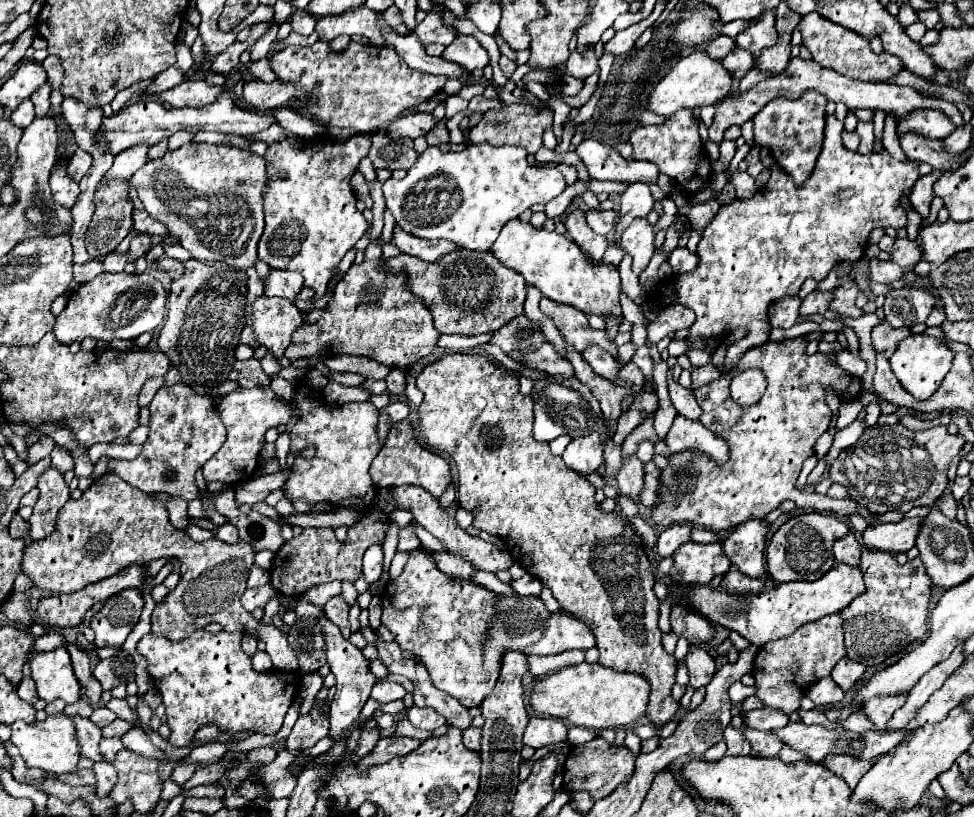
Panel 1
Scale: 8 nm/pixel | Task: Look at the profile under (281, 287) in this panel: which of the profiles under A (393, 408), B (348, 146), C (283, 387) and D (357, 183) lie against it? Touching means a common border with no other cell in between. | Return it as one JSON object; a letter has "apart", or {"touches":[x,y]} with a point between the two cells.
{"A":"apart","B":{"touches":[291,271]},"C":"apart","D":"apart"}

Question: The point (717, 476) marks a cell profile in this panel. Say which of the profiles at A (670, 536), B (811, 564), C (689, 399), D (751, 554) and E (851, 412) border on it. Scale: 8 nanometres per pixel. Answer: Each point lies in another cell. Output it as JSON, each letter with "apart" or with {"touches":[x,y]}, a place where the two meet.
{"A":{"touches":[680,523]},"B":{"touches":[827,512]},"C":{"touches":[698,404]},"D":{"touches":[748,520]},"E":{"touches":[849,401]}}

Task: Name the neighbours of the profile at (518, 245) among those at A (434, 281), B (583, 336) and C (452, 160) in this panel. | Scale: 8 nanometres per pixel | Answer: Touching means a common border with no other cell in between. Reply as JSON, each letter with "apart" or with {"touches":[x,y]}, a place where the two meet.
{"A":{"touches":[509,267]},"B":{"touches":[565,304]},"C":{"touches":[500,231]}}

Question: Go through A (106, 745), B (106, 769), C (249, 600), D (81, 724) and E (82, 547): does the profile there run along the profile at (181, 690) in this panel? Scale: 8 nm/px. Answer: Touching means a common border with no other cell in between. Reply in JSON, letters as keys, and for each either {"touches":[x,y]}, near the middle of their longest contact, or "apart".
{"A":"apart","B":"apart","C":"apart","D":"apart","E":{"touches":[179,640]}}

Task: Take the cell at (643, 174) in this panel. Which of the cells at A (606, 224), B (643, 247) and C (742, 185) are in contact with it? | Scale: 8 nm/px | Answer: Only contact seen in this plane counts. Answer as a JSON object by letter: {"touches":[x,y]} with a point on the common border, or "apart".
{"A":"apart","B":"apart","C":"apart"}

